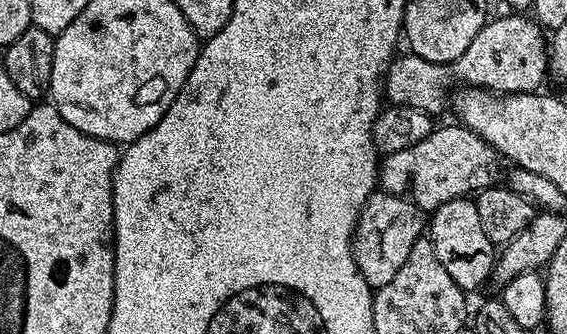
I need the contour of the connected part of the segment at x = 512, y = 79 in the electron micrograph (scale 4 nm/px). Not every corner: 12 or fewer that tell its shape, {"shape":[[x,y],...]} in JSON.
{"shape":[[527,16],[484,21],[457,69],[483,92],[529,94],[549,56]]}

